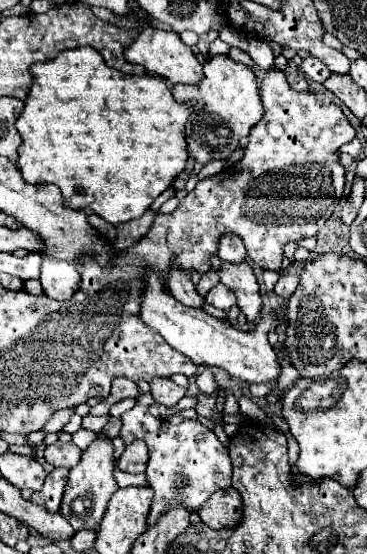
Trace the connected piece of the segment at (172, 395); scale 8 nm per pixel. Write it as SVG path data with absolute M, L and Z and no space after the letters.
M161 377L161 379L151 381L151 395L157 403L161 403L165 407L173 407L185 397L185 389L175 385L171 379Z

